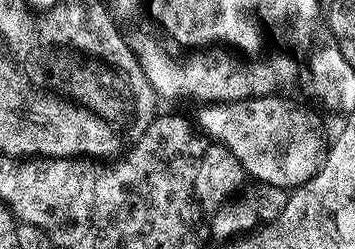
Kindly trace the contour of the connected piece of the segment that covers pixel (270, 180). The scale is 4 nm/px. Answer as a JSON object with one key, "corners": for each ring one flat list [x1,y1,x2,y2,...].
{"corners":[[279,95,249,97,243,101,224,101,206,103,201,106,196,125,211,141,218,141,227,151,242,164,242,172,252,176,255,182,272,187,293,191,300,185,306,185,318,173,324,156,324,141,314,130,310,117,302,109,297,109,290,101]]}

